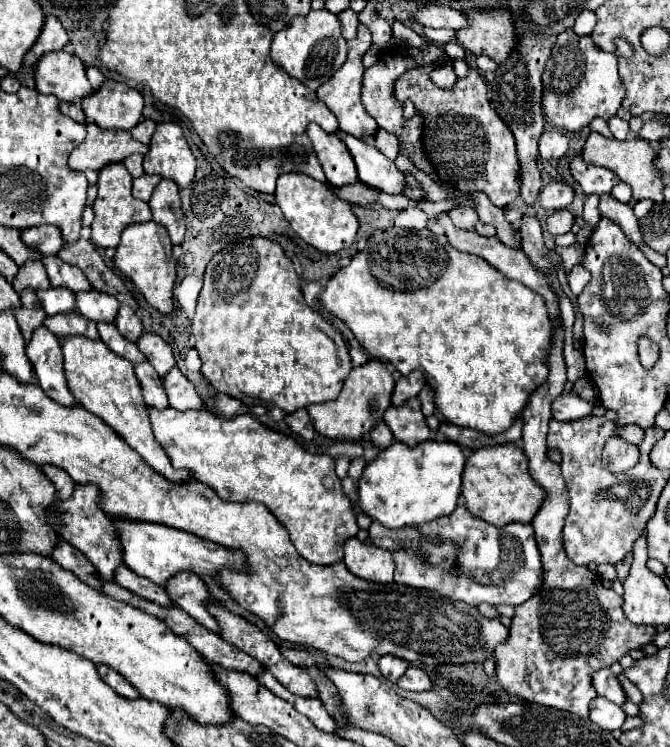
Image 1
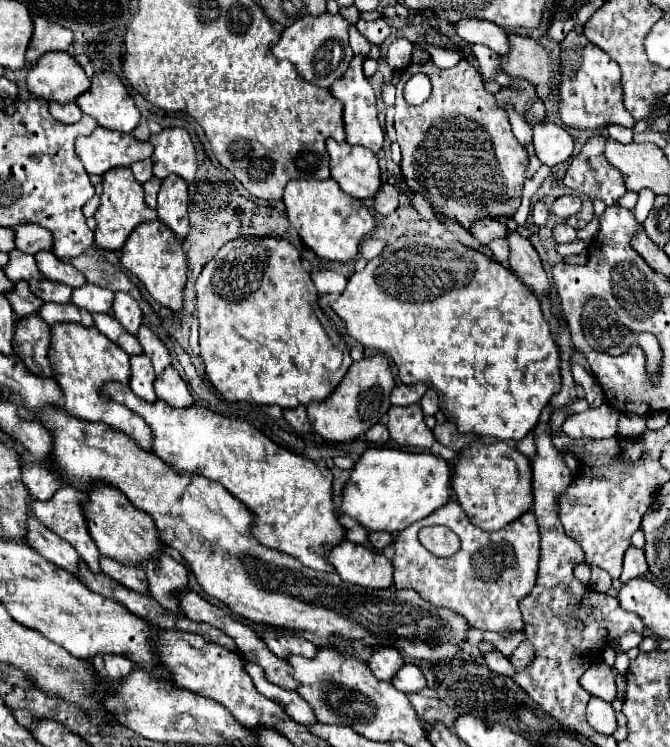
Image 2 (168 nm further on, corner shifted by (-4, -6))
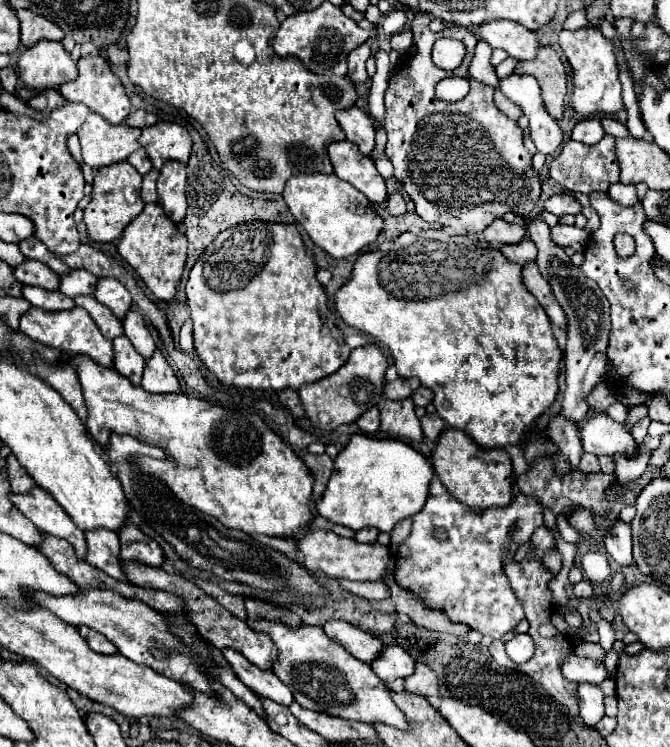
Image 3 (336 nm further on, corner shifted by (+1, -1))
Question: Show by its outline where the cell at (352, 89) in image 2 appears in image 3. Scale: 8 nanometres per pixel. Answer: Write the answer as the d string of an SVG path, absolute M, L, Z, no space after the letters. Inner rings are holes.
M352 106L346 110L338 110L336 120L346 134L346 140L358 144L360 152L370 156L370 152L374 148L374 128L368 120L368 114L362 108Z

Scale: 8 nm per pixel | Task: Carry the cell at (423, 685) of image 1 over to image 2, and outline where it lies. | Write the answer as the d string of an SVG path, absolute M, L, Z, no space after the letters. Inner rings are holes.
M405 663L395 673L395 677L391 679L391 683L395 685L395 689L399 689L403 693L417 693L417 691L421 691L427 685L421 669L417 665L413 665L413 663Z

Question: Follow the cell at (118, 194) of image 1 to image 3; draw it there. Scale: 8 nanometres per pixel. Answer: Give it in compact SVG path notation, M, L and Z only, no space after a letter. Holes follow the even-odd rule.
M128 162L110 164L96 172L92 202L84 208L84 222L88 226L90 240L112 242L122 236L122 230L126 228L126 224L134 220L144 208L144 202L140 198L140 184L142 184L142 176Z

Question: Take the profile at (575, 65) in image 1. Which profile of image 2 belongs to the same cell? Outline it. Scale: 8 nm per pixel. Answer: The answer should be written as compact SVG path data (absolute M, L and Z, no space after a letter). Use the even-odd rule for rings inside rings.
M569 31L561 41L561 93L559 93L561 121L571 129L597 129L605 125L633 127L635 119L623 105L621 69L607 57L603 49L597 49L585 35Z

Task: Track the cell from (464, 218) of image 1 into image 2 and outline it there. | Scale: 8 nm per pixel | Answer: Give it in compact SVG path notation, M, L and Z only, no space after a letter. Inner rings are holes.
M481 219L481 221L477 221L477 225L473 225L471 233L475 235L475 239L481 245L489 245L497 237L507 237L509 231L507 231L505 223L497 221L497 219Z

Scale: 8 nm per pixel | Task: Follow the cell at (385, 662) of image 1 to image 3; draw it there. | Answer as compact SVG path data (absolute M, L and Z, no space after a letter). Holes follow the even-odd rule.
M332 620L332 622L326 622L322 628L330 640L338 642L354 658L358 658L366 664L372 664L372 660L376 660L376 656L380 656L380 652L384 648L382 640L378 640L376 636L372 636L348 622Z

